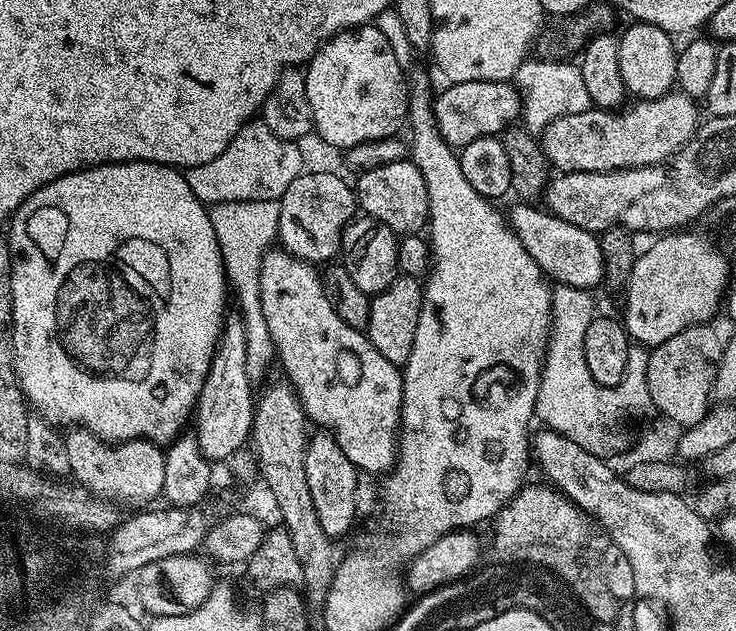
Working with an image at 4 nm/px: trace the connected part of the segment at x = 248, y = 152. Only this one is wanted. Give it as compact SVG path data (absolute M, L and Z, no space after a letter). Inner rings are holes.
M251 120L231 140L230 146L209 163L185 171L185 180L198 199L211 206L226 201L280 199L286 187L301 175L306 164L295 141L282 139L261 120Z

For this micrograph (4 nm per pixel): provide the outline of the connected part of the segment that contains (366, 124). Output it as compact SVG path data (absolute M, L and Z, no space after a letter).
M375 23L362 24L359 28L346 28L337 36L331 36L321 48L316 49L303 75L306 98L313 111L312 127L315 135L320 135L330 147L347 150L362 142L395 136L400 132L400 127L405 127L410 95L406 69L398 64L389 42Z

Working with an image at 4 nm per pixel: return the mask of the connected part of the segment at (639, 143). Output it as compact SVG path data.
M679 90L668 92L657 100L637 99L632 103L636 104L629 103L623 110L605 110L593 106L582 114L570 114L550 122L550 126L542 133L549 165L560 172L620 172L624 168L662 164L671 160L685 144L692 141L702 124L700 112L696 109L699 108L697 101Z

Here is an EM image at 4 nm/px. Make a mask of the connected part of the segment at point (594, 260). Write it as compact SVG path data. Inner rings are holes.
M532 202L517 203L517 208L510 212L510 224L522 246L538 262L545 277L557 285L565 284L585 290L595 289L595 284L605 279L603 252L599 239L593 233L582 230L562 218Z

